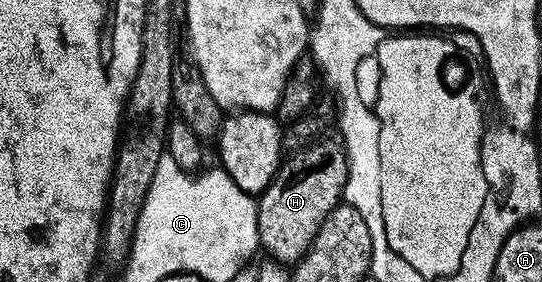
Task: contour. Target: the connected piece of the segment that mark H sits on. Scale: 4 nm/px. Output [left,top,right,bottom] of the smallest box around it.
[257,139,350,266]

